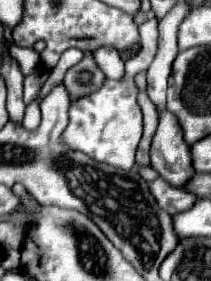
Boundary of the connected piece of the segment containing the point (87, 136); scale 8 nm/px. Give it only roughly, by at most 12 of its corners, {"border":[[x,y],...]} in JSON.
{"border":[[158,20],[140,24],[142,50],[122,82],[72,102],[62,134],[72,150],[134,166],[142,112],[134,76],[158,48]]}

